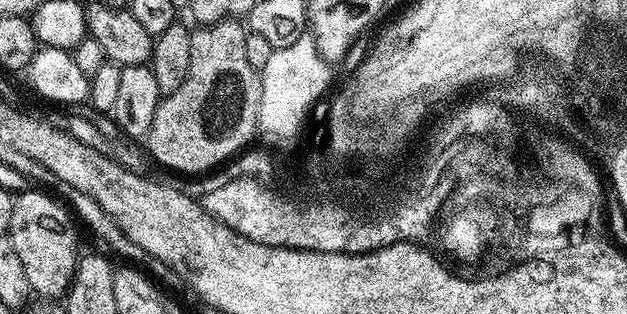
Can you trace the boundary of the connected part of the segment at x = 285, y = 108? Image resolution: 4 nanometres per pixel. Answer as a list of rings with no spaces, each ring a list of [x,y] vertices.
[[[304,33],[294,44],[273,50],[266,68],[260,71],[262,100],[256,121],[259,133],[268,142],[292,142],[300,134],[300,125],[308,109],[319,100],[332,78],[333,67],[320,54],[311,33]]]

